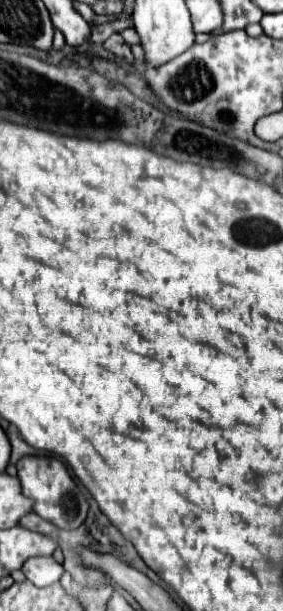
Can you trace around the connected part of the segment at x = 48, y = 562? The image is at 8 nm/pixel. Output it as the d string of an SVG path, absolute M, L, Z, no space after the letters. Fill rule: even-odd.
M31 557L31 561L23 563L21 571L37 587L47 587L51 583L57 583L63 575L63 567L53 557Z

